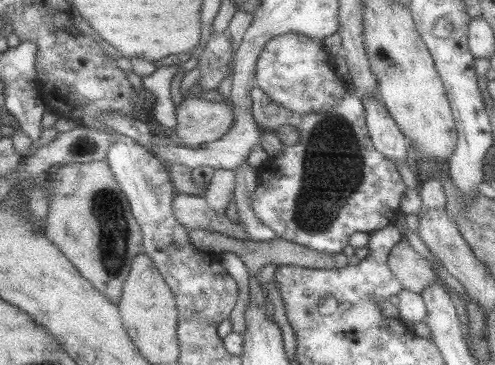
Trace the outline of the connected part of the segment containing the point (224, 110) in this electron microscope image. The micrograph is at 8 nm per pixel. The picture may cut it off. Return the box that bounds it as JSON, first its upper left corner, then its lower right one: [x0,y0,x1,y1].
[174,97,233,150]

